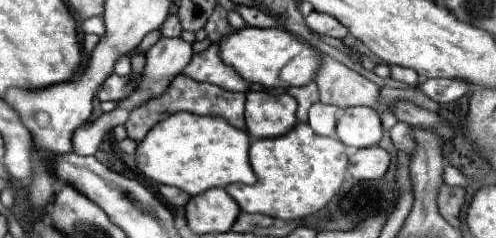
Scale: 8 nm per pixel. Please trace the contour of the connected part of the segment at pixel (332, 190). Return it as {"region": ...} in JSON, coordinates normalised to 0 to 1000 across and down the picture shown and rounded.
{"region":[[[597,521],[593,546],[573,571],[508,597],[504,697],[520,748],[512,782],[456,782],[456,807],[480,849],[488,891],[597,924],[649,882],[669,840],[690,782],[702,655],[698,613],[681,580],[641,571],[621,521]]]}

